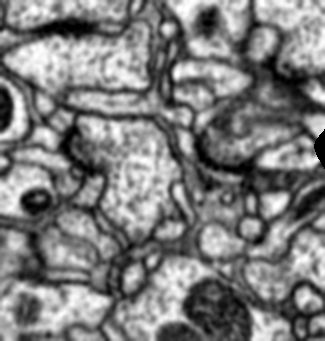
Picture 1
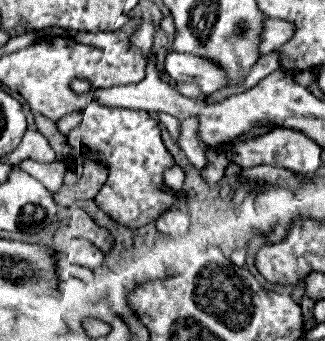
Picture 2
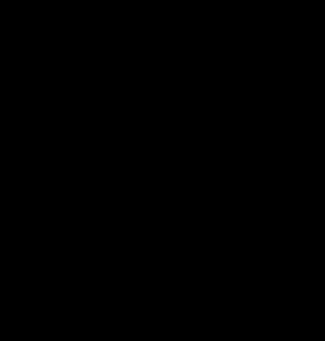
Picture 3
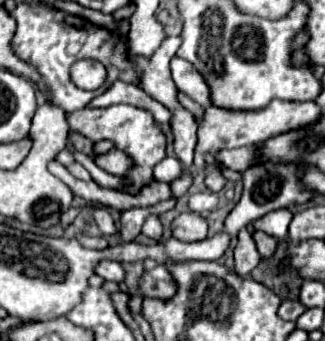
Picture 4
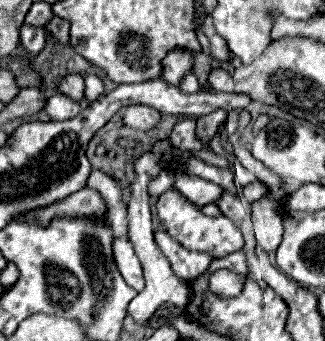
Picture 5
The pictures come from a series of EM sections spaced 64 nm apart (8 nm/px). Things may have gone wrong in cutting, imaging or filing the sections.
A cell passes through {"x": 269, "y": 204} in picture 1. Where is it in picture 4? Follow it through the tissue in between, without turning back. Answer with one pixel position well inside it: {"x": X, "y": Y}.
{"x": 278, "y": 225}

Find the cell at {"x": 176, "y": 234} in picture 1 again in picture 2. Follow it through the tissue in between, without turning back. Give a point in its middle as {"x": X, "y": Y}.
{"x": 175, "y": 221}

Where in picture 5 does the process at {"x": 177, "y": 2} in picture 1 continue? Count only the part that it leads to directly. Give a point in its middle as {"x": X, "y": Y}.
{"x": 66, "y": 268}

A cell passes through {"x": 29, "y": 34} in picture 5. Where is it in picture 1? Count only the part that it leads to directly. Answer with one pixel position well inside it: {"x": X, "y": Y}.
{"x": 307, "y": 301}

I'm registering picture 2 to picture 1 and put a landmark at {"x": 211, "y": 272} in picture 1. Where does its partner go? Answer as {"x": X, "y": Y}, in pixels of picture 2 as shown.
{"x": 218, "y": 260}

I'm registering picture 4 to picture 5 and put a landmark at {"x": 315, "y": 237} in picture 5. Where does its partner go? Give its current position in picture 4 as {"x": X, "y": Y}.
{"x": 0, "y": 118}

